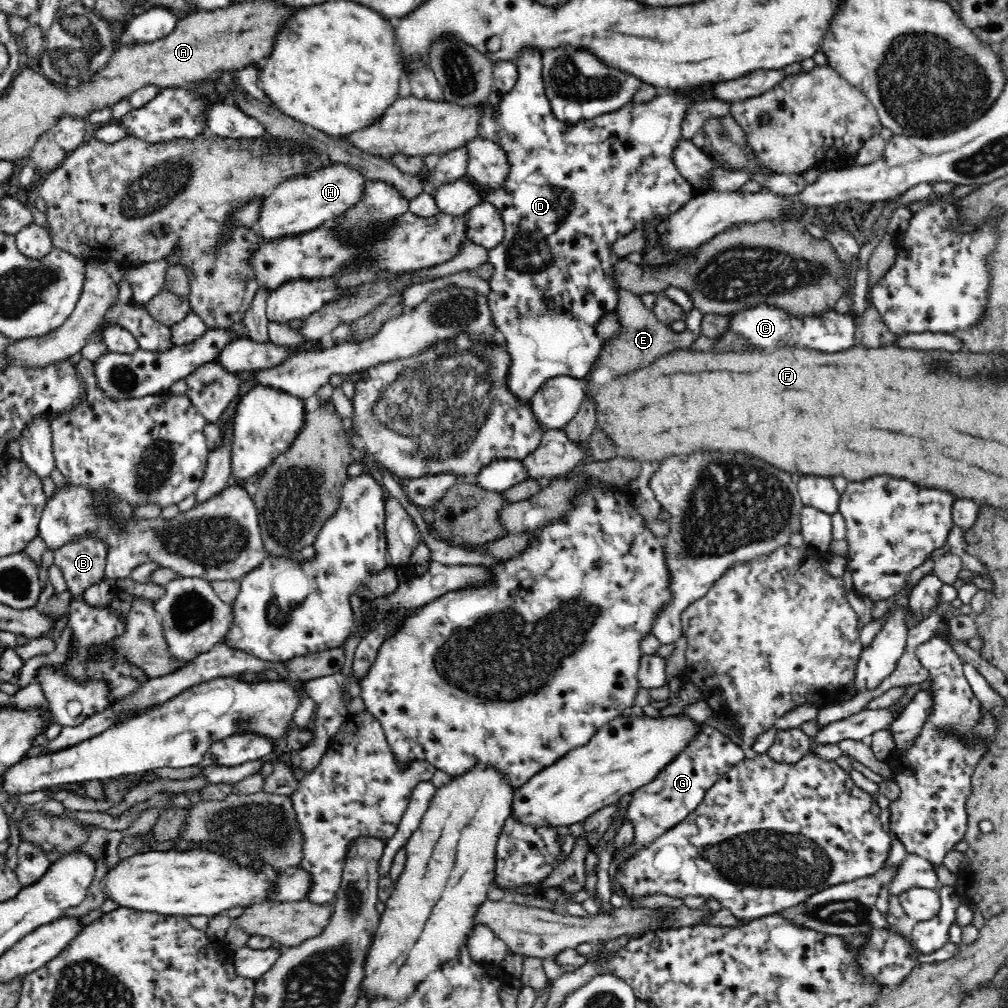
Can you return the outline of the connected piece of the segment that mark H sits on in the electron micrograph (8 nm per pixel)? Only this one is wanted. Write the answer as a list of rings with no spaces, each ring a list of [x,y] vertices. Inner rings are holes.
[[[340,163],[314,171],[305,177],[285,180],[262,199],[253,230],[262,241],[274,242],[279,238],[318,229],[324,222],[340,216],[360,200],[364,180],[364,175]]]

